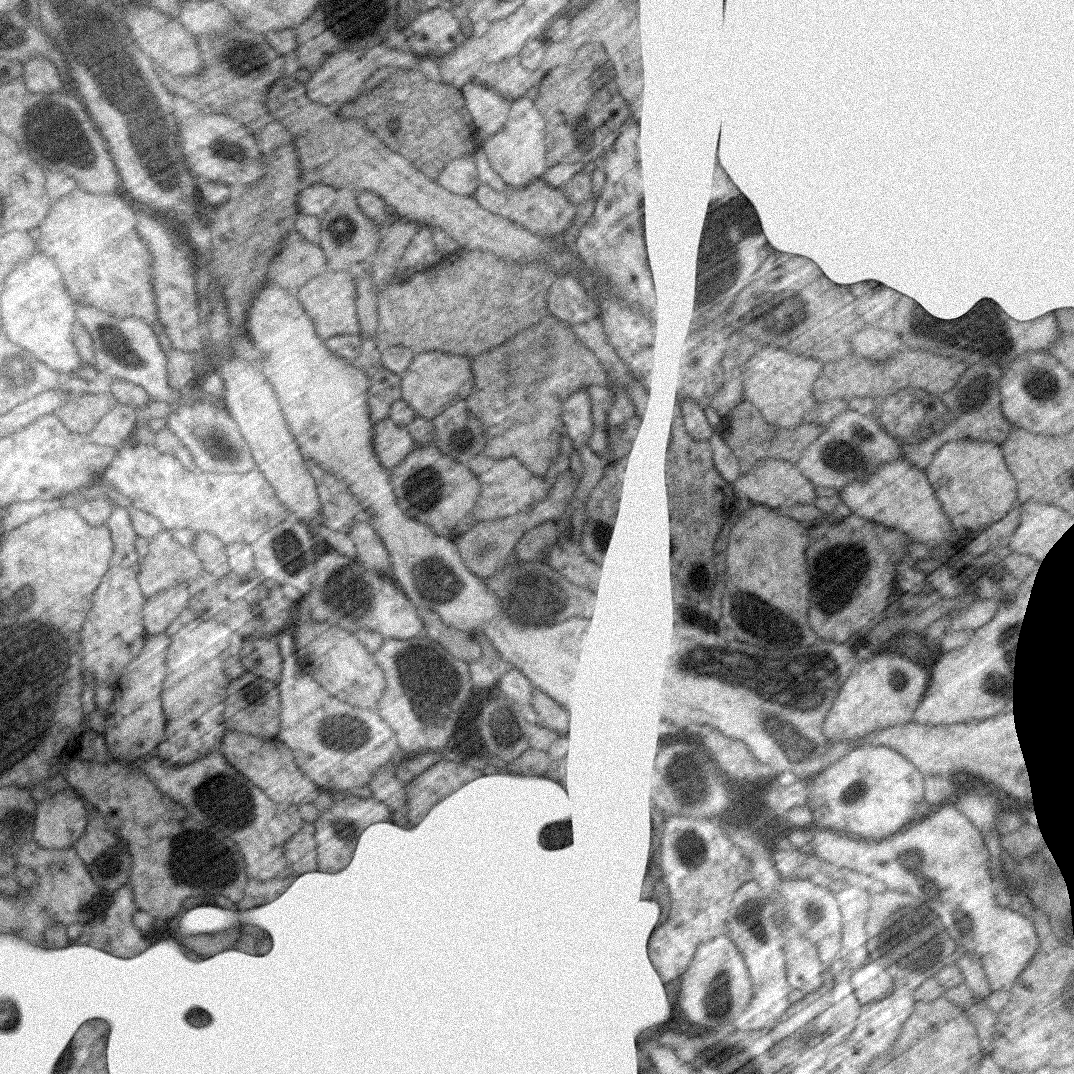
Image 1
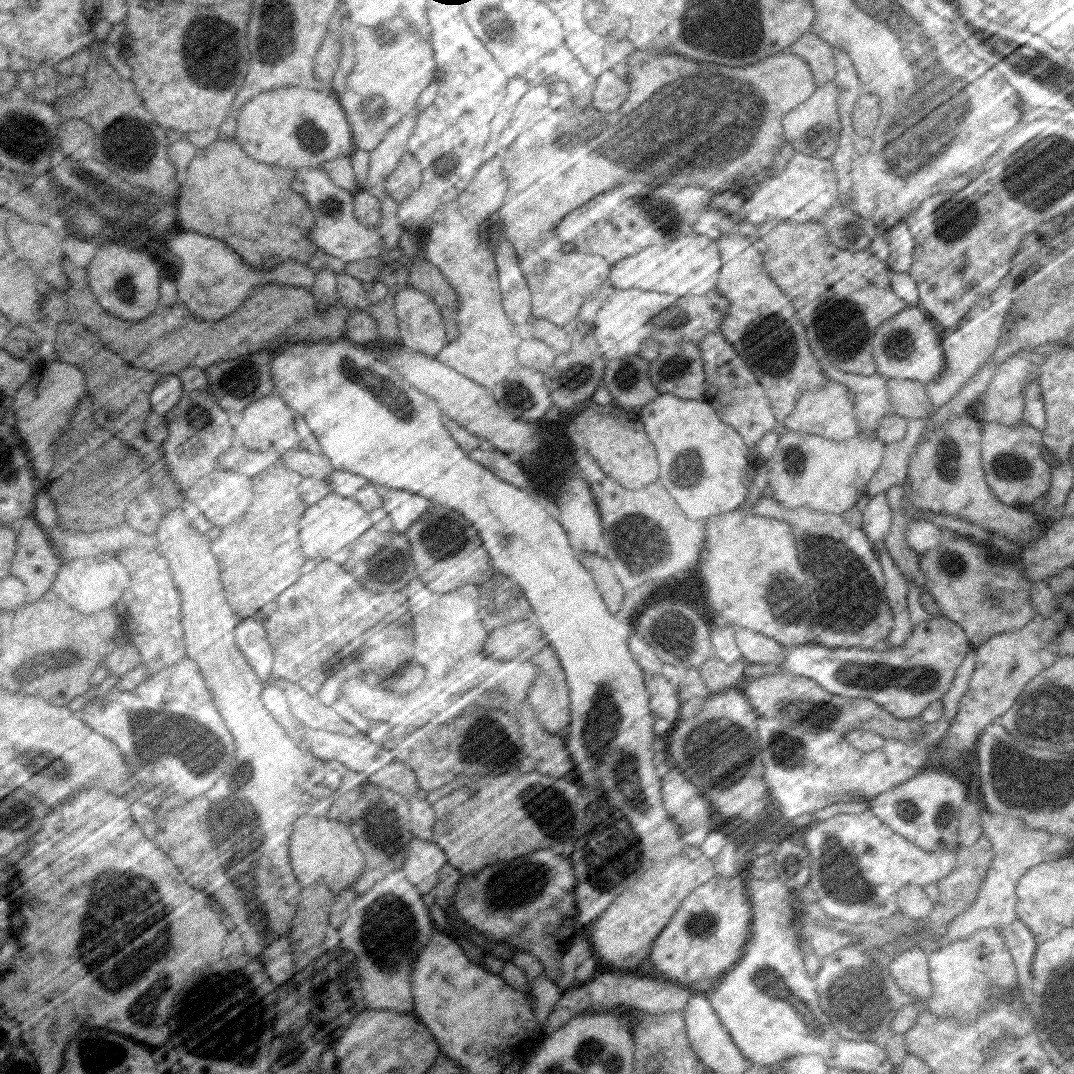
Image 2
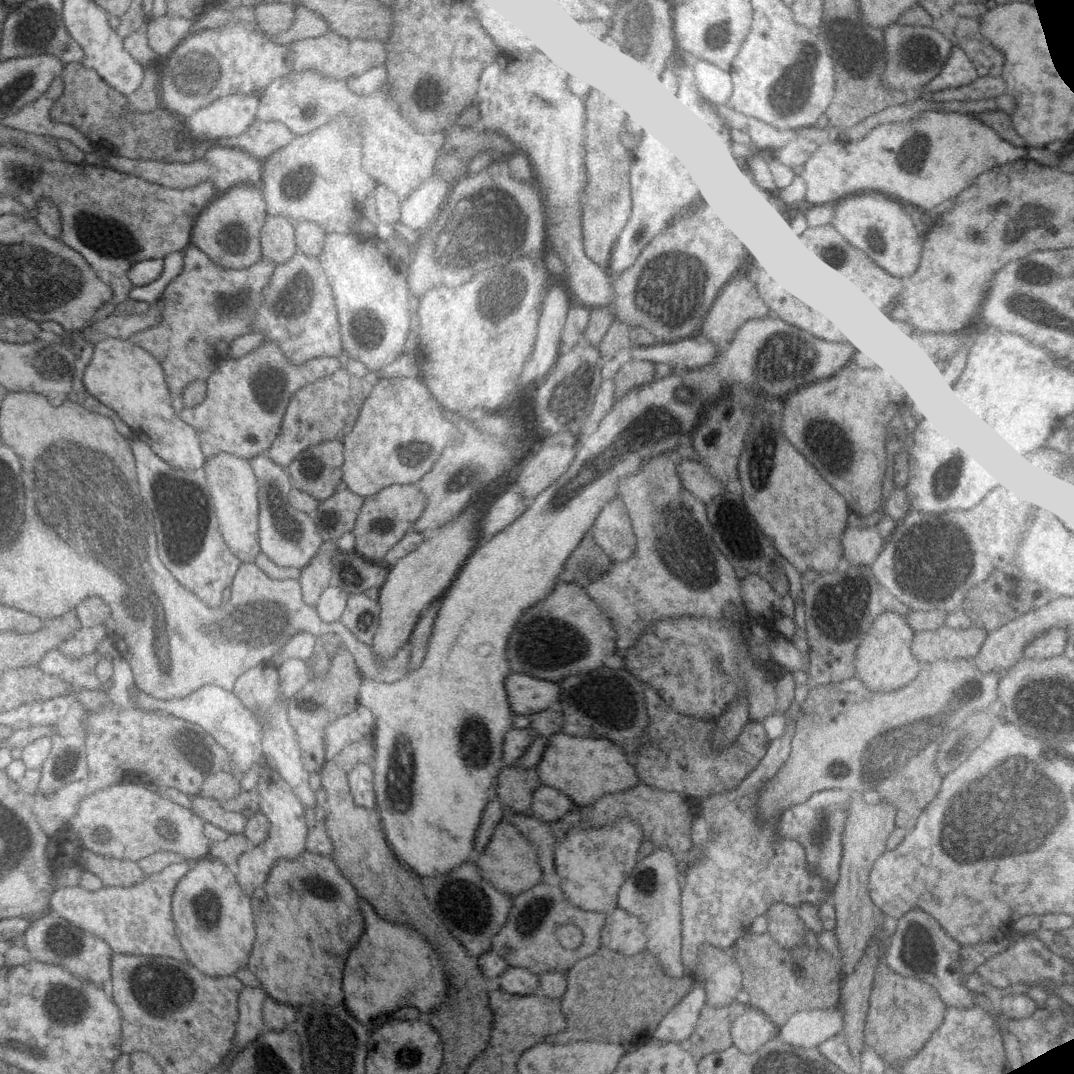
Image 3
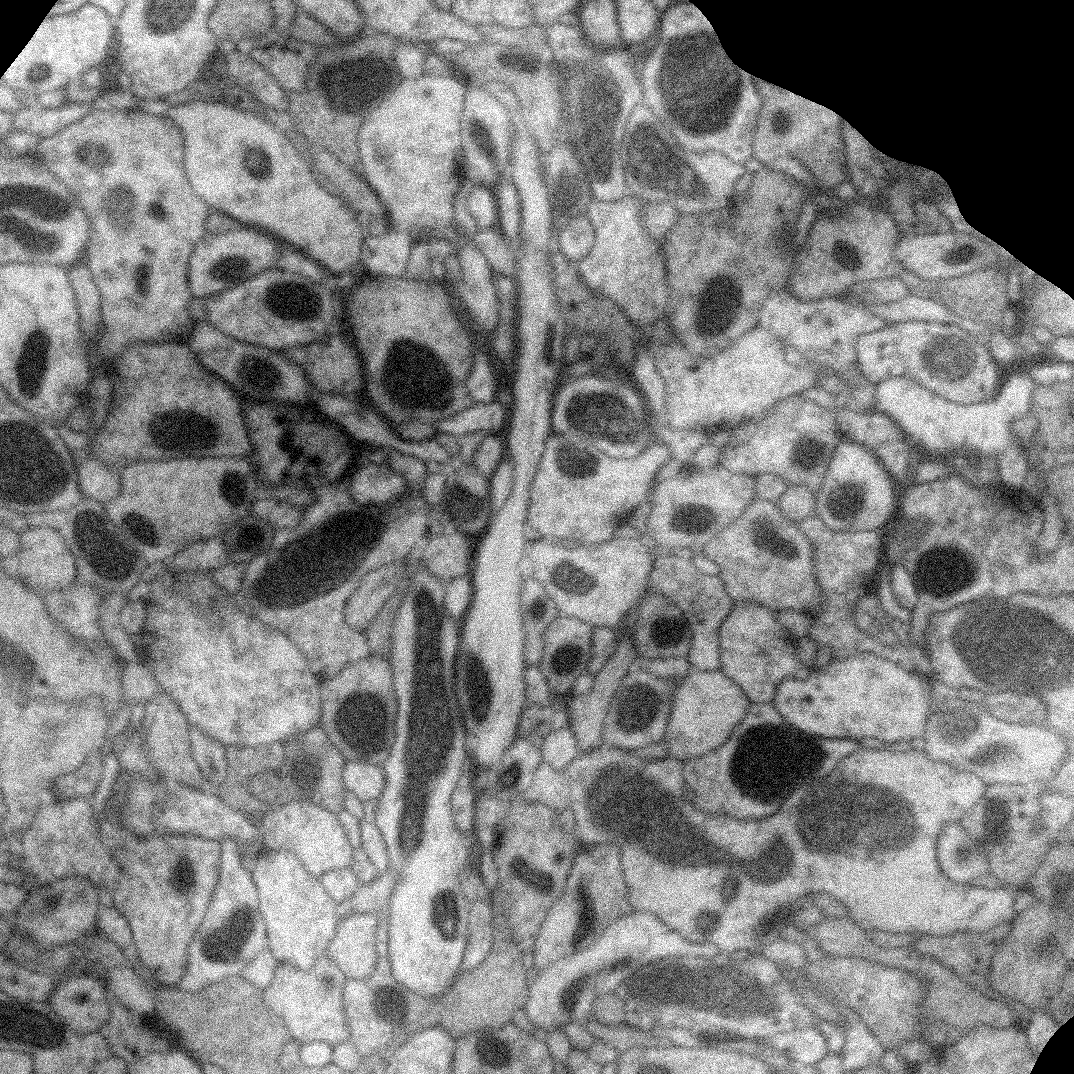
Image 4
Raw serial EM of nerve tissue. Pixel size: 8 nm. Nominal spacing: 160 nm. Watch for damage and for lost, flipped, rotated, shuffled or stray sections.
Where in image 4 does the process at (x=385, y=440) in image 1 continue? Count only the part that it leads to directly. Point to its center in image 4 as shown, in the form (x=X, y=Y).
(x=364, y=782)

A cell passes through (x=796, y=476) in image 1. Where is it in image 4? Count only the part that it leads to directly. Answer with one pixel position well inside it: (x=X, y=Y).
(x=96, y=480)

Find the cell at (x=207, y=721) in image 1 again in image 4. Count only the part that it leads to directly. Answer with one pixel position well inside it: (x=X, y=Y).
(x=636, y=713)

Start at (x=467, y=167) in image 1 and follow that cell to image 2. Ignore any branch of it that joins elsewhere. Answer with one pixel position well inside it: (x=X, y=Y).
(x=144, y=514)

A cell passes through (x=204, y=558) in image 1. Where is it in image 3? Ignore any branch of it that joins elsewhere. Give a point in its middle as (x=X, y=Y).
(x=317, y=577)

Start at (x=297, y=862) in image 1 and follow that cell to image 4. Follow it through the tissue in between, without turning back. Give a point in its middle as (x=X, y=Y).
(x=764, y=557)

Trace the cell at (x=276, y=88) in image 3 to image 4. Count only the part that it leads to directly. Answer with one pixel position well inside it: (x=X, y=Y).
(x=716, y=395)

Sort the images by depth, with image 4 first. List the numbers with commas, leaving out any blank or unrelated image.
4, 3, 2, 1

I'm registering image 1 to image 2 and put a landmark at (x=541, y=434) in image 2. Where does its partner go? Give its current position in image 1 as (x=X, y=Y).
(x=321, y=574)

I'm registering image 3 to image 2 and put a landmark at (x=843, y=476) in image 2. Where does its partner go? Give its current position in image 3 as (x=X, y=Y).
(x=375, y=269)

